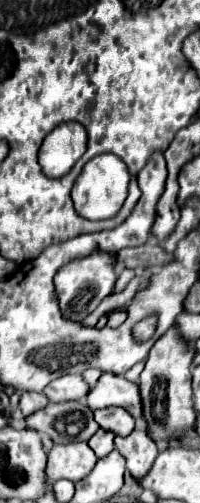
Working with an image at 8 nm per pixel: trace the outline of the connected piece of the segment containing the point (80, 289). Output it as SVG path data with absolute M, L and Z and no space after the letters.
M96 252L92 256L74 260L58 270L54 276L54 290L58 296L58 304L62 310L62 316L70 322L82 322L114 288L116 274L114 274L114 254Z

